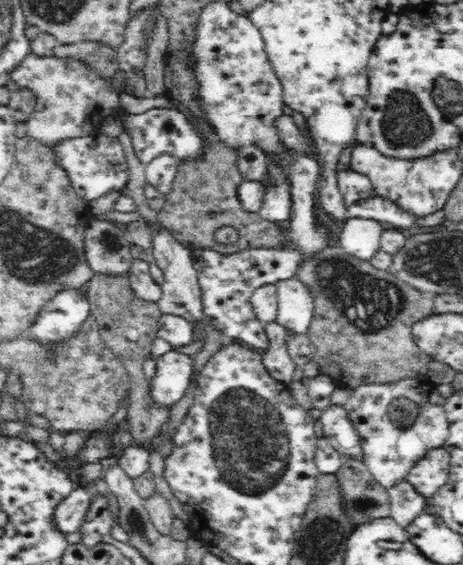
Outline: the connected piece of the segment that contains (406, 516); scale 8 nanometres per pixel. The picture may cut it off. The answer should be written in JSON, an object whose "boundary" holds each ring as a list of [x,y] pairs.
{"boundary":[[[407,480],[398,483],[393,490],[388,491],[388,495],[390,516],[402,529],[408,529],[422,513],[426,512],[426,499],[420,497]]]}

